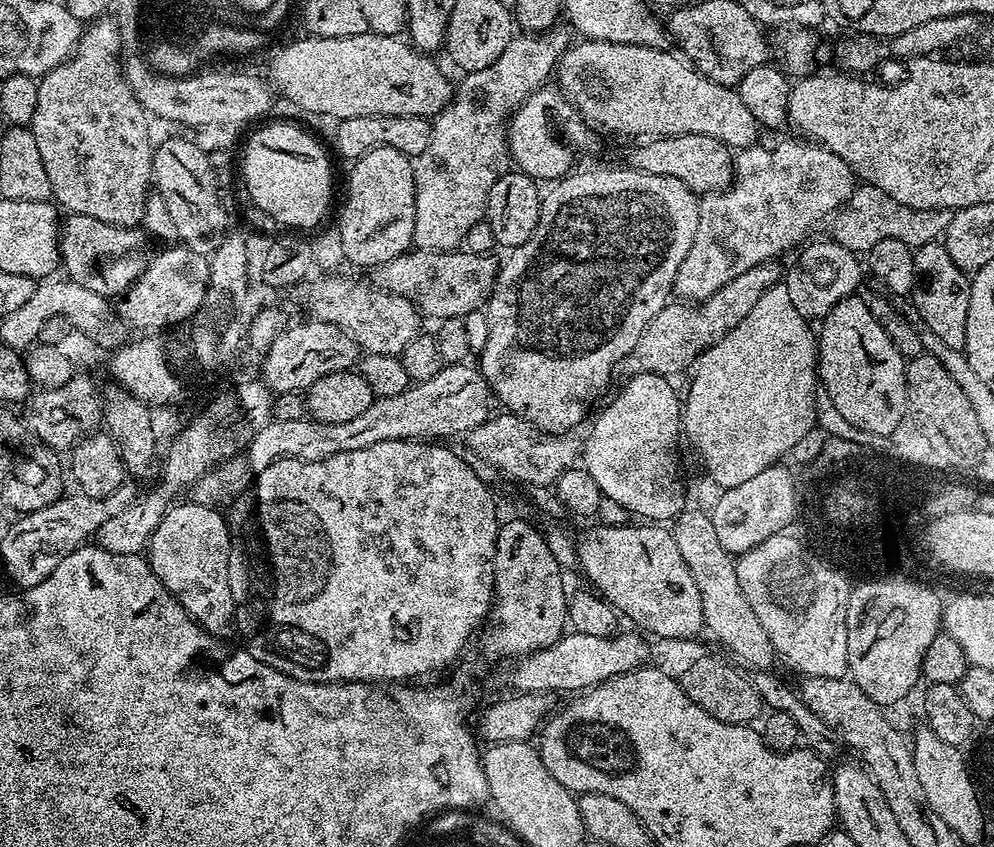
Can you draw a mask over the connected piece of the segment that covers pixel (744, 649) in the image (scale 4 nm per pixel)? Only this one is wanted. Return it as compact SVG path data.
M681 514L674 520L671 529L674 542L682 554L682 562L690 570L694 578L694 586L698 586L698 598L702 600L704 628L712 631L712 636L728 652L733 652L741 665L749 664L754 670L768 670L772 667L774 649L766 630L762 630L762 622L754 610L750 610L750 602L746 602L746 594L742 594L742 586L738 586L736 560L731 552L722 550L722 542L718 542L718 533L714 530L711 515L688 516Z

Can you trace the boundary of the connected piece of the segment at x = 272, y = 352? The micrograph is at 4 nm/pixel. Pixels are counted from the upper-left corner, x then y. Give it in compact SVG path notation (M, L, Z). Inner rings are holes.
M308 318L305 321L305 324L296 324L293 328L286 329L287 327L285 327L274 338L274 342L268 348L268 351L263 353L264 365L260 368L261 374L264 375L262 383L273 394L282 392L303 393L314 382L318 382L318 378L322 378L326 374L347 372L357 367L362 349L359 344L356 344L354 338L350 338L350 334L346 334L341 328L330 322L322 322L315 318Z

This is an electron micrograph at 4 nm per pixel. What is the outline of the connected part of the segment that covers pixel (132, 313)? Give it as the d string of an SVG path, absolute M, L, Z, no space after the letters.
M168 246L165 252L151 257L143 274L132 283L126 295L119 301L118 315L125 325L140 330L160 330L167 324L191 321L207 296L208 280L211 278L209 257L194 254L183 246Z

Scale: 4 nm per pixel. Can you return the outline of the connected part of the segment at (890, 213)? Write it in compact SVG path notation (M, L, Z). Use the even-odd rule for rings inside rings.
M861 183L844 207L831 217L830 236L843 248L857 254L867 254L875 244L886 238L898 238L898 242L906 242L915 250L924 244L937 243L951 221L949 209L914 210L910 206L902 206L902 202L894 202L890 194L882 194L882 190L872 184Z

